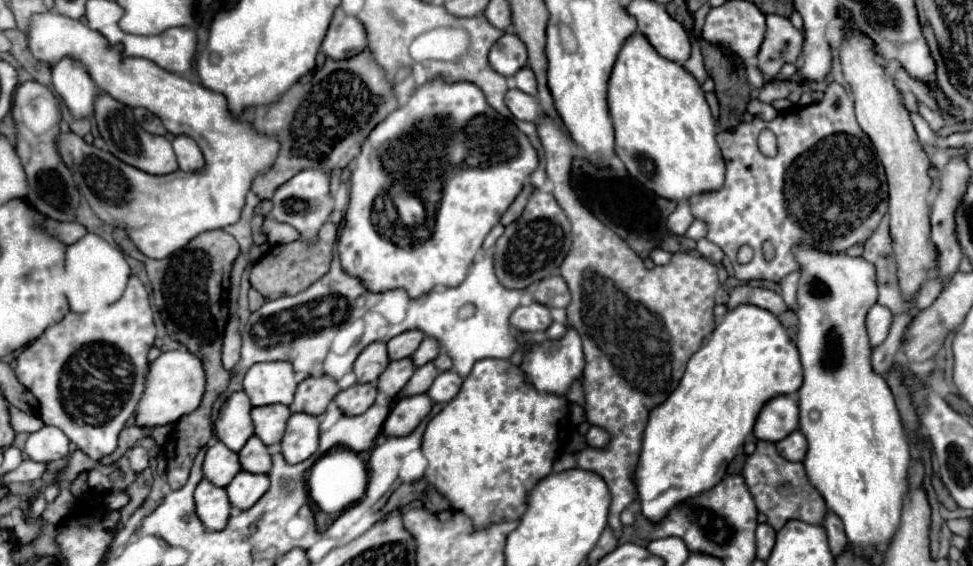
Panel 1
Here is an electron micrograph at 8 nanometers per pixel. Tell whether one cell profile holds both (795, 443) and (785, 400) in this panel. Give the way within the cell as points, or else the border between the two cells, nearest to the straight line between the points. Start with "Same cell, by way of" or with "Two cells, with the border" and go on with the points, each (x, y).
Two cells, with the border (775, 443), (779, 442), (779, 440), (783, 440), (783, 438), (789, 436), (791, 432), (794, 432), (798, 429)

